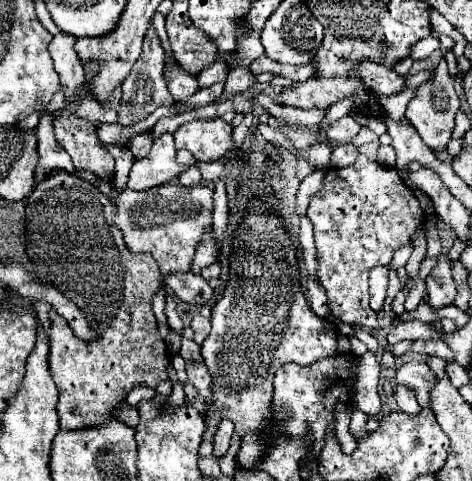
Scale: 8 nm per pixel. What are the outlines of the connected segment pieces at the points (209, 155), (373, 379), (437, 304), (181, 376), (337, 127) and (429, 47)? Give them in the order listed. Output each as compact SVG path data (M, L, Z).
M216 118L210 122L186 122L174 132L176 148L186 148L198 162L216 162L232 148L232 126Z
M368 350L360 358L360 368L358 368L358 384L356 384L356 394L354 394L354 408L356 410L366 412L366 414L380 414L382 412L378 384L380 384L380 362Z
M438 256L438 266L428 274L426 286L428 286L428 306L432 310L454 304L456 284L452 278L448 256Z
M172 354L172 366L174 366L174 370L176 370L176 374L178 374L178 380L180 380L180 384L184 386L184 384L188 384L188 376L186 376L186 362L184 362L184 358L180 356L180 354Z
M344 116L336 122L324 120L320 124L320 128L324 128L328 140L336 140L336 142L350 142L360 132L360 126L356 124L356 120L352 116Z
M428 36L428 38L420 40L418 44L414 44L410 56L412 56L414 60L422 60L422 58L430 56L430 54L432 54L434 50L438 50L438 48L440 48L440 40L434 38L434 36Z

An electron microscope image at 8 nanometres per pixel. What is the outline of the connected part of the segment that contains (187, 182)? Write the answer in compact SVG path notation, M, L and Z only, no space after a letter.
M186 168L186 170L182 170L182 180L180 180L182 186L196 186L200 180L202 178L200 178L198 168Z

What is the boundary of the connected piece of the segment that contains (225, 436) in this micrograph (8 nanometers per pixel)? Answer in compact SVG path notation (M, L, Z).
M223 419L214 437L214 455L216 458L226 454L233 431L234 424L228 419Z

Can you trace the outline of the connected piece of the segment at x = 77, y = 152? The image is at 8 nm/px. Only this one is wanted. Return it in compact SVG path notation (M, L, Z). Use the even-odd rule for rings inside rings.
M58 112L58 114L60 114L60 118L54 122L54 134L56 134L58 144L70 154L74 168L92 172L92 174L96 174L98 178L104 178L104 180L112 180L114 158L100 146L100 140L96 136L96 124L82 120L82 118L76 118L70 112Z

